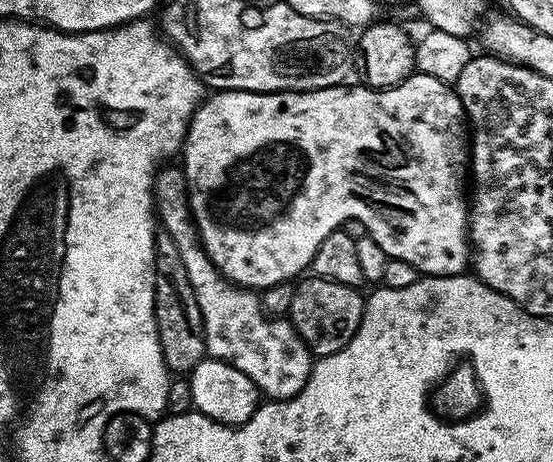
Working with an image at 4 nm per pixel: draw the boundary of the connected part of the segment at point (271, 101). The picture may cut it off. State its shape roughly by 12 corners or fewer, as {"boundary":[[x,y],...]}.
{"boundary":[[456,88],[206,96],[201,248],[300,278],[359,219],[418,274],[470,268]]}

